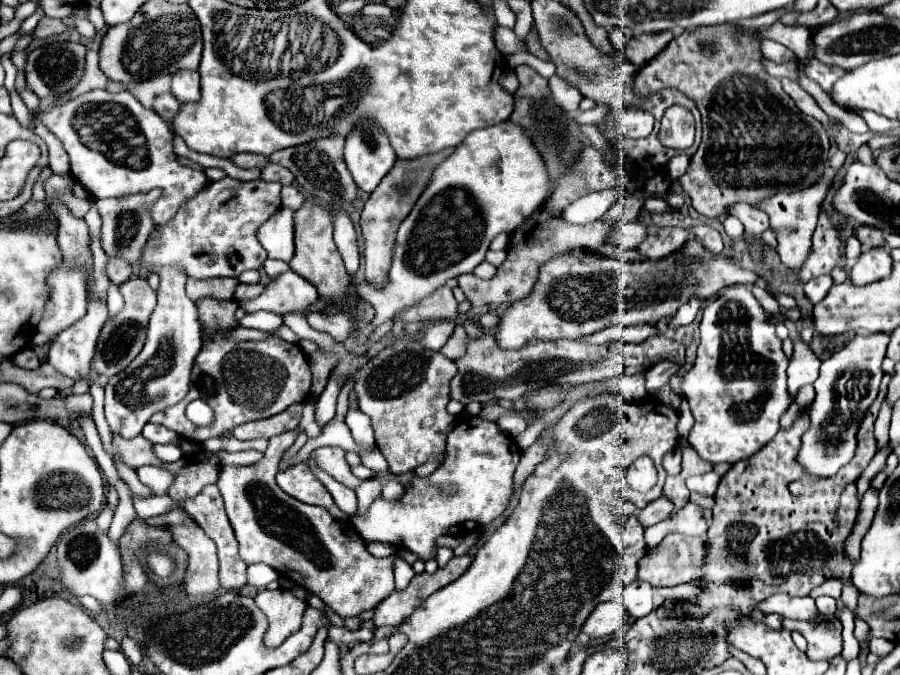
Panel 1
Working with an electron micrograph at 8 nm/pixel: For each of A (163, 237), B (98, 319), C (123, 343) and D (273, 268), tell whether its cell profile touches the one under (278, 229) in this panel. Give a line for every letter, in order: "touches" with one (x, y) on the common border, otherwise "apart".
A: touches (259, 226)
B: apart
C: apart
D: touches (278, 259)

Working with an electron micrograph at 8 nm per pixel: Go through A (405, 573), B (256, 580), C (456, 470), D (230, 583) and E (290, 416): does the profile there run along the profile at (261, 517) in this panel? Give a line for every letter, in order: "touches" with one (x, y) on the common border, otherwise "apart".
A: touches (393, 572)
B: touches (267, 565)
C: touches (357, 531)
D: touches (230, 524)
E: touches (283, 432)

